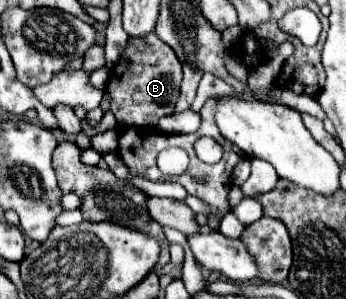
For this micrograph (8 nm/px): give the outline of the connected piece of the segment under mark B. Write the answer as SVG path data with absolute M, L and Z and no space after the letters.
M155 33L145 39L129 39L121 61L109 73L109 83L105 91L113 99L111 111L115 113L119 123L155 127L161 117L173 113L179 99L181 77L183 73L177 55Z

